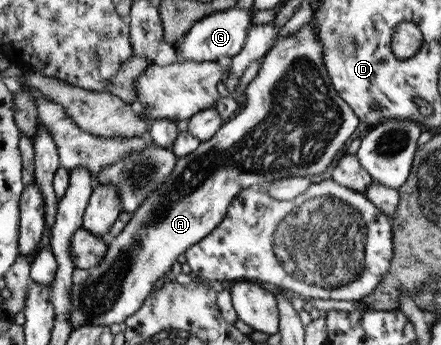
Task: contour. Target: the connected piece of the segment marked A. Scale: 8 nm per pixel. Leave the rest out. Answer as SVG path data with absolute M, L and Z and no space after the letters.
M314 16L309 24L302 27L298 32L295 32L295 35L280 39L280 42L274 44L261 59L259 73L245 88L244 96L241 98L242 108L239 113L237 113L236 116L229 118L226 123L223 123L223 126L218 132L210 140L202 143L193 153L187 154L187 156L178 157L177 164L175 164L171 176L167 178L167 182L163 182L163 186L157 186L155 190L143 200L143 204L132 213L131 220L129 220L127 226L121 230L121 234L117 234L108 239L108 249L103 260L96 267L89 269L90 276L87 278L87 281L74 284L71 289L69 324L73 326L73 329L77 326L85 326L85 324L91 326L111 326L111 324L122 325L126 318L129 318L131 314L135 314L135 312L143 306L145 298L153 292L155 282L160 278L163 278L165 272L171 271L171 266L177 262L177 258L179 258L181 254L185 254L189 246L193 246L196 242L203 240L207 234L211 234L211 230L215 230L215 228L219 226L219 222L223 222L223 218L225 218L227 214L227 208L229 208L232 199L243 189L269 186L269 182L281 178L294 179L321 174L321 172L325 172L327 168L331 168L333 162L339 160L339 156L341 156L339 152L343 150L343 147L347 144L347 140L353 136L361 122L359 118L357 118L355 111L339 96L339 94L337 94L337 91L332 86L330 77L328 76L322 60L322 45L318 42L318 37L314 34L312 28L314 28Z

